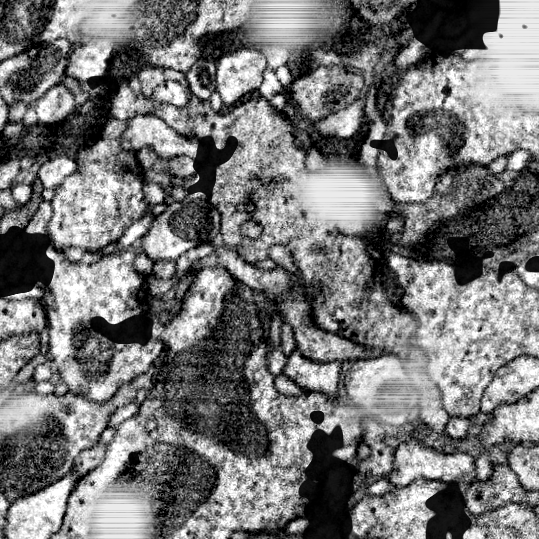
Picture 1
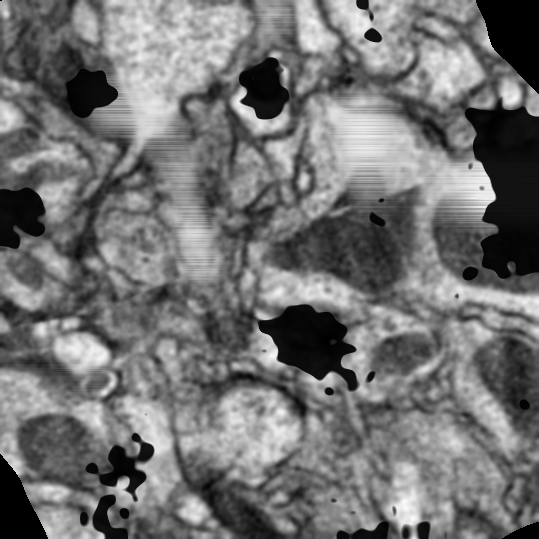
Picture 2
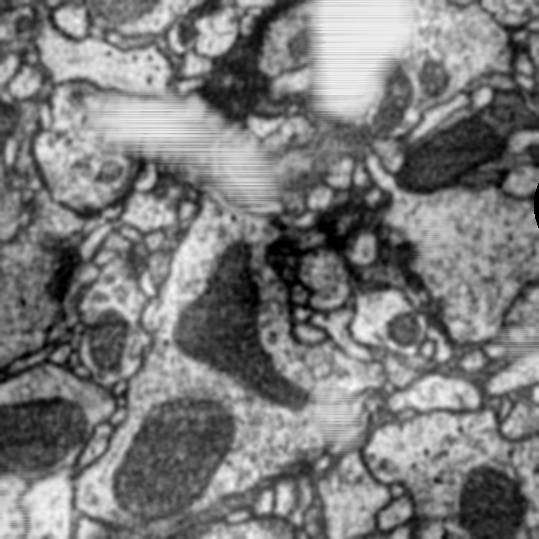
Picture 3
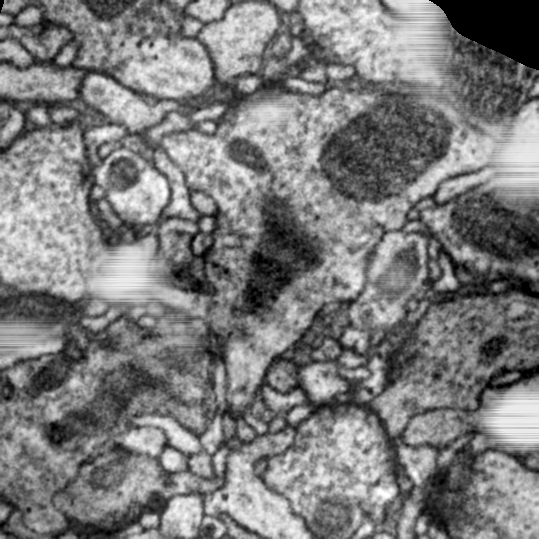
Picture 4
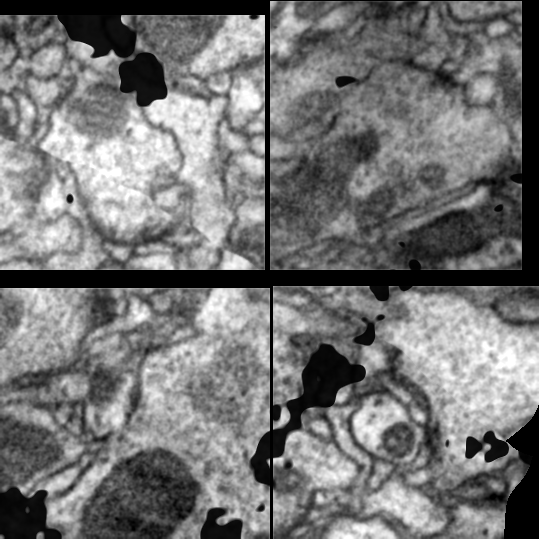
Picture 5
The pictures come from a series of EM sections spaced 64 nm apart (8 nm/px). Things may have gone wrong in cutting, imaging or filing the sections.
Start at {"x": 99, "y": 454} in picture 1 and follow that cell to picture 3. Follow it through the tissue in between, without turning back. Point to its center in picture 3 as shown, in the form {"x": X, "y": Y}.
{"x": 99, "y": 444}

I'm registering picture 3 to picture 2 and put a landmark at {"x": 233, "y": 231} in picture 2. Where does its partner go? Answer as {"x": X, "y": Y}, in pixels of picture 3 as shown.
{"x": 278, "y": 248}

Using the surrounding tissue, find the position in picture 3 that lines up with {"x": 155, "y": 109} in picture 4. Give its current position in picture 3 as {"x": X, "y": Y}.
{"x": 398, "y": 403}

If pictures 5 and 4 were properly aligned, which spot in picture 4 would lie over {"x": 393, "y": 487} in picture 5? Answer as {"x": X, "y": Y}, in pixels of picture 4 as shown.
{"x": 135, "y": 127}

